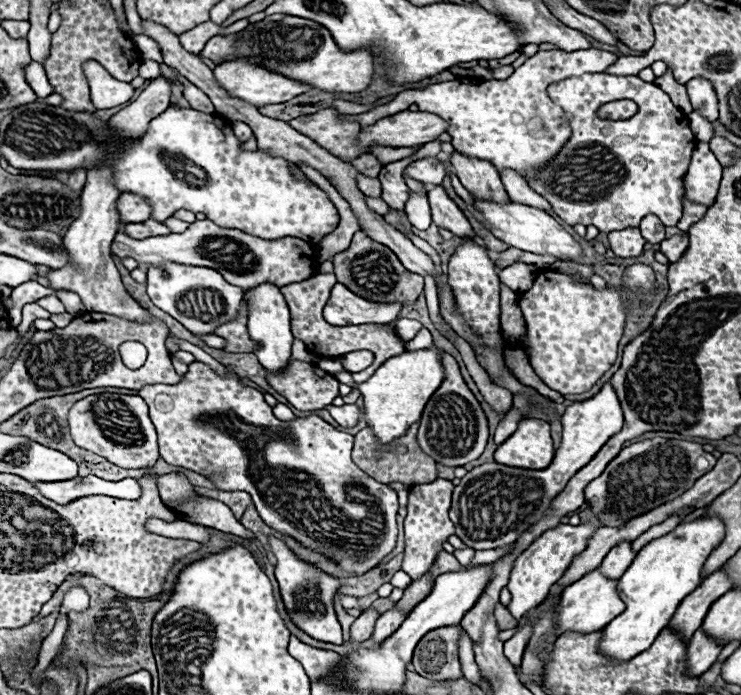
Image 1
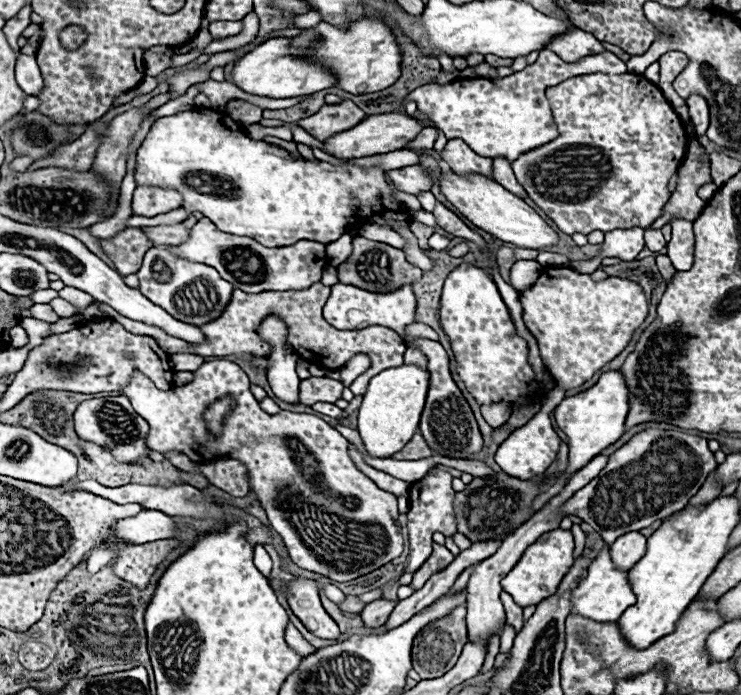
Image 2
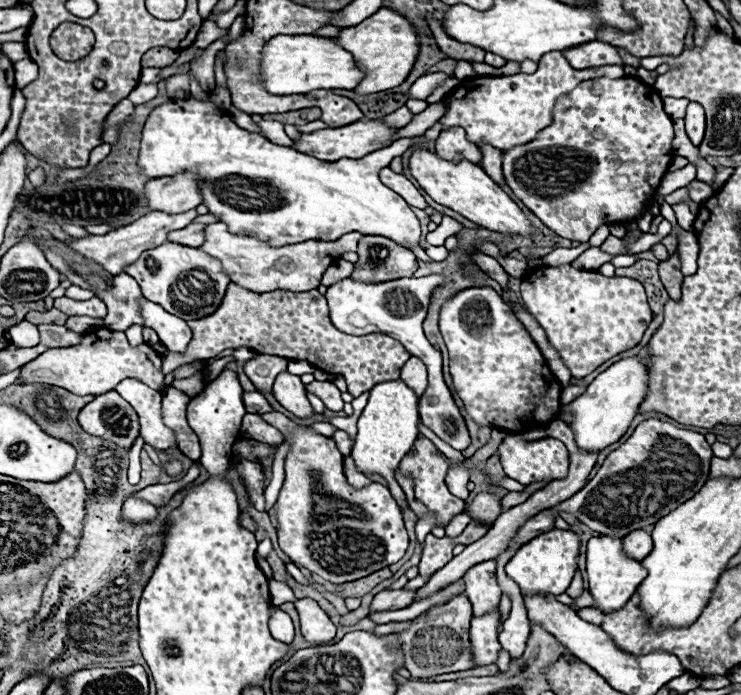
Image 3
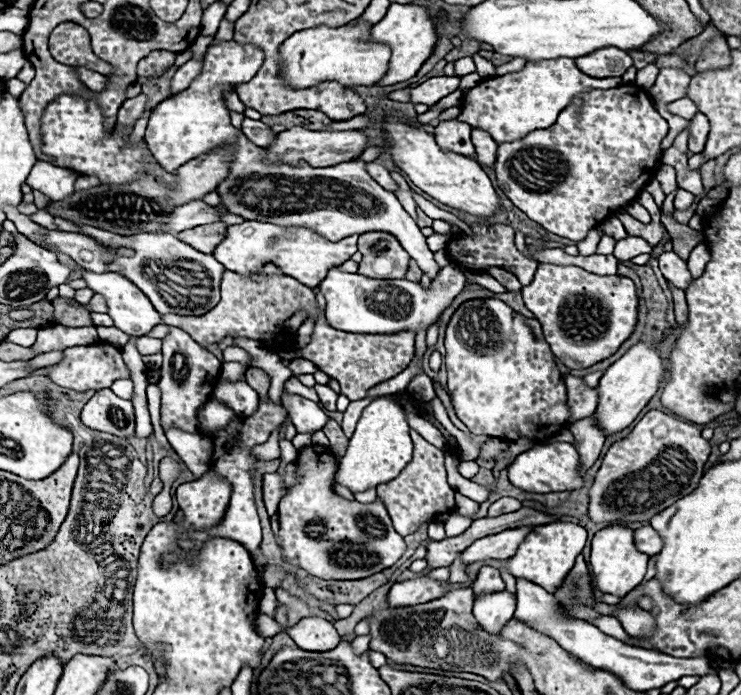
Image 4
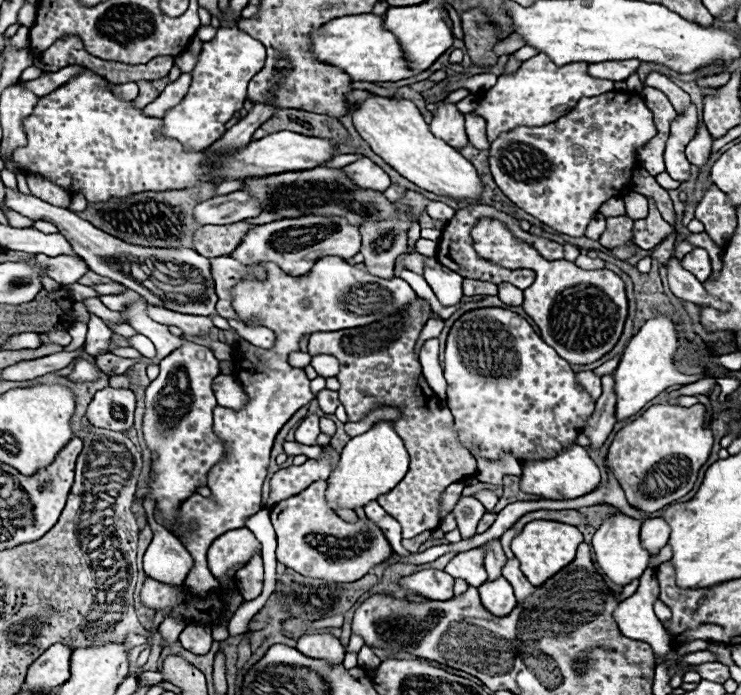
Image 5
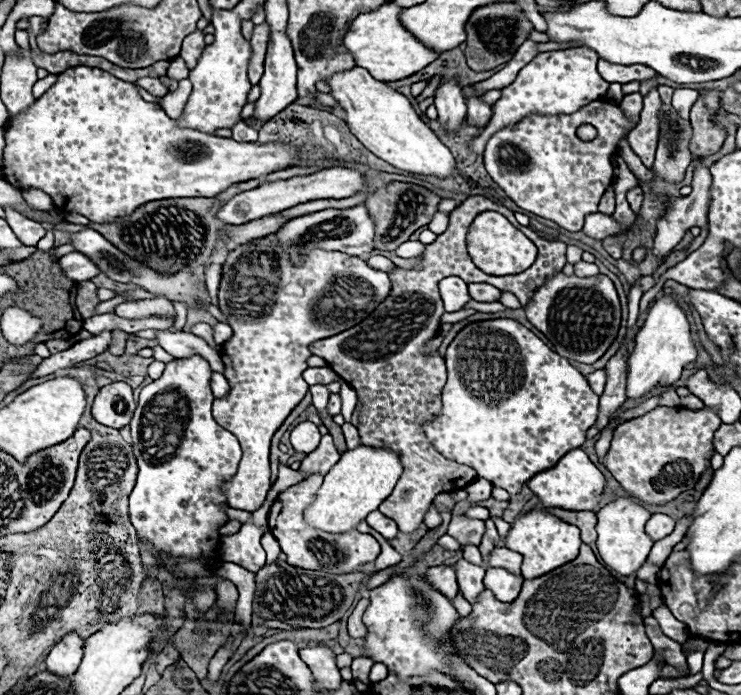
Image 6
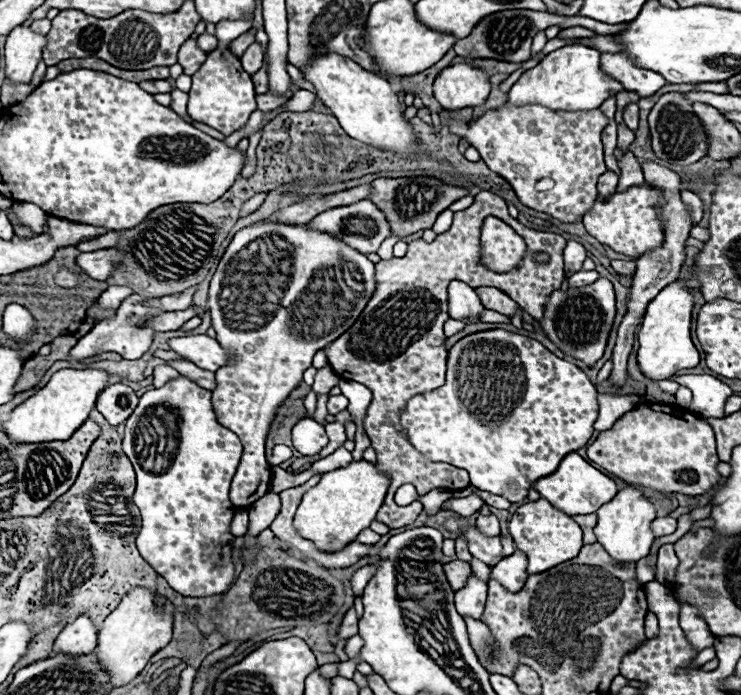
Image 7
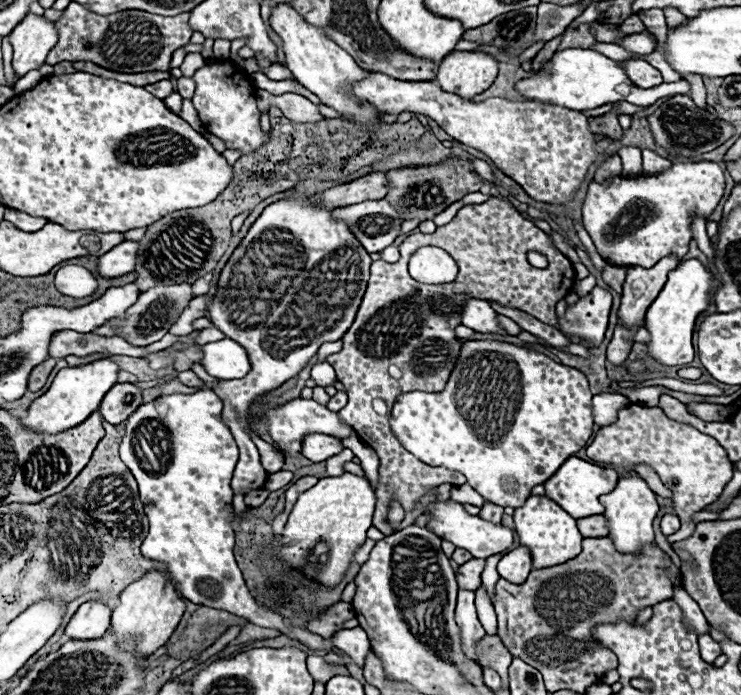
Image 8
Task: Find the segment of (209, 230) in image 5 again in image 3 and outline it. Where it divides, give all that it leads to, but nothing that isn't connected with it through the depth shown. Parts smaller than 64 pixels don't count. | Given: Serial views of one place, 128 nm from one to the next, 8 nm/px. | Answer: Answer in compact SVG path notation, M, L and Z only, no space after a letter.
M190 224L190 226L182 228L182 230L172 230L168 234L168 240L170 242L180 242L184 246L198 248L204 242L204 228L206 228L204 224Z

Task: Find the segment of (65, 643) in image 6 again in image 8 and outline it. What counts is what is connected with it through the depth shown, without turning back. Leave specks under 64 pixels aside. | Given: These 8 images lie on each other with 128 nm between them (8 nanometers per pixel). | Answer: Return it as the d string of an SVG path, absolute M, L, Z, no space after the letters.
M102 600L84 602L68 622L64 634L70 638L98 638L110 628L110 618L112 608L108 608Z

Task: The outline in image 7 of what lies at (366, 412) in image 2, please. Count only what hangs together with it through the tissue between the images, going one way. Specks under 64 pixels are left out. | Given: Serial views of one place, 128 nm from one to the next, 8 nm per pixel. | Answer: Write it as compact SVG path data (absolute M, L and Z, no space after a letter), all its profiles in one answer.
M360 460L350 462L350 466L332 470L322 474L320 482L310 488L294 516L296 532L310 540L318 550L326 552L338 552L350 542L356 540L356 536L370 526L370 522L376 518L378 508L384 502L388 488L388 476L380 474L374 464Z

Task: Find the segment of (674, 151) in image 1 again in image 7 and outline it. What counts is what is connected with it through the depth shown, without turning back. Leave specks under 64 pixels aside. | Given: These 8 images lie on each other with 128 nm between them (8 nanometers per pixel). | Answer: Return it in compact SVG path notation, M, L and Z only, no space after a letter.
M502 104L470 122L462 122L450 110L442 110L442 116L452 134L468 140L488 168L512 184L524 206L546 212L562 222L574 222L594 204L598 176L608 170L600 142L600 132L606 128L608 118L600 110L570 112Z

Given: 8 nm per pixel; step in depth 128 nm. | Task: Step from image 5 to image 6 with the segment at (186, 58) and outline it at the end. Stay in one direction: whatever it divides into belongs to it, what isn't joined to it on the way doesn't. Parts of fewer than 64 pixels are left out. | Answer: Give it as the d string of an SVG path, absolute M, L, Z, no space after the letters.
M174 58L174 60L170 60L168 78L174 78L174 80L188 78L188 68L186 68L186 64L184 64L184 60L182 60L182 58Z

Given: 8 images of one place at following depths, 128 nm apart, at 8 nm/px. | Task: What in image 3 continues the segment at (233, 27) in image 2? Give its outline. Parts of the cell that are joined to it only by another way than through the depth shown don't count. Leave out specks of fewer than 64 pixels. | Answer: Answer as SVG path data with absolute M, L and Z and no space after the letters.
M206 20L206 22L202 24L202 30L198 32L198 38L196 38L194 44L196 44L198 48L206 48L208 44L212 44L214 40L218 40L218 38L224 36L226 32L228 32L228 30L220 30L220 28L216 26L216 22L208 22L208 20Z

